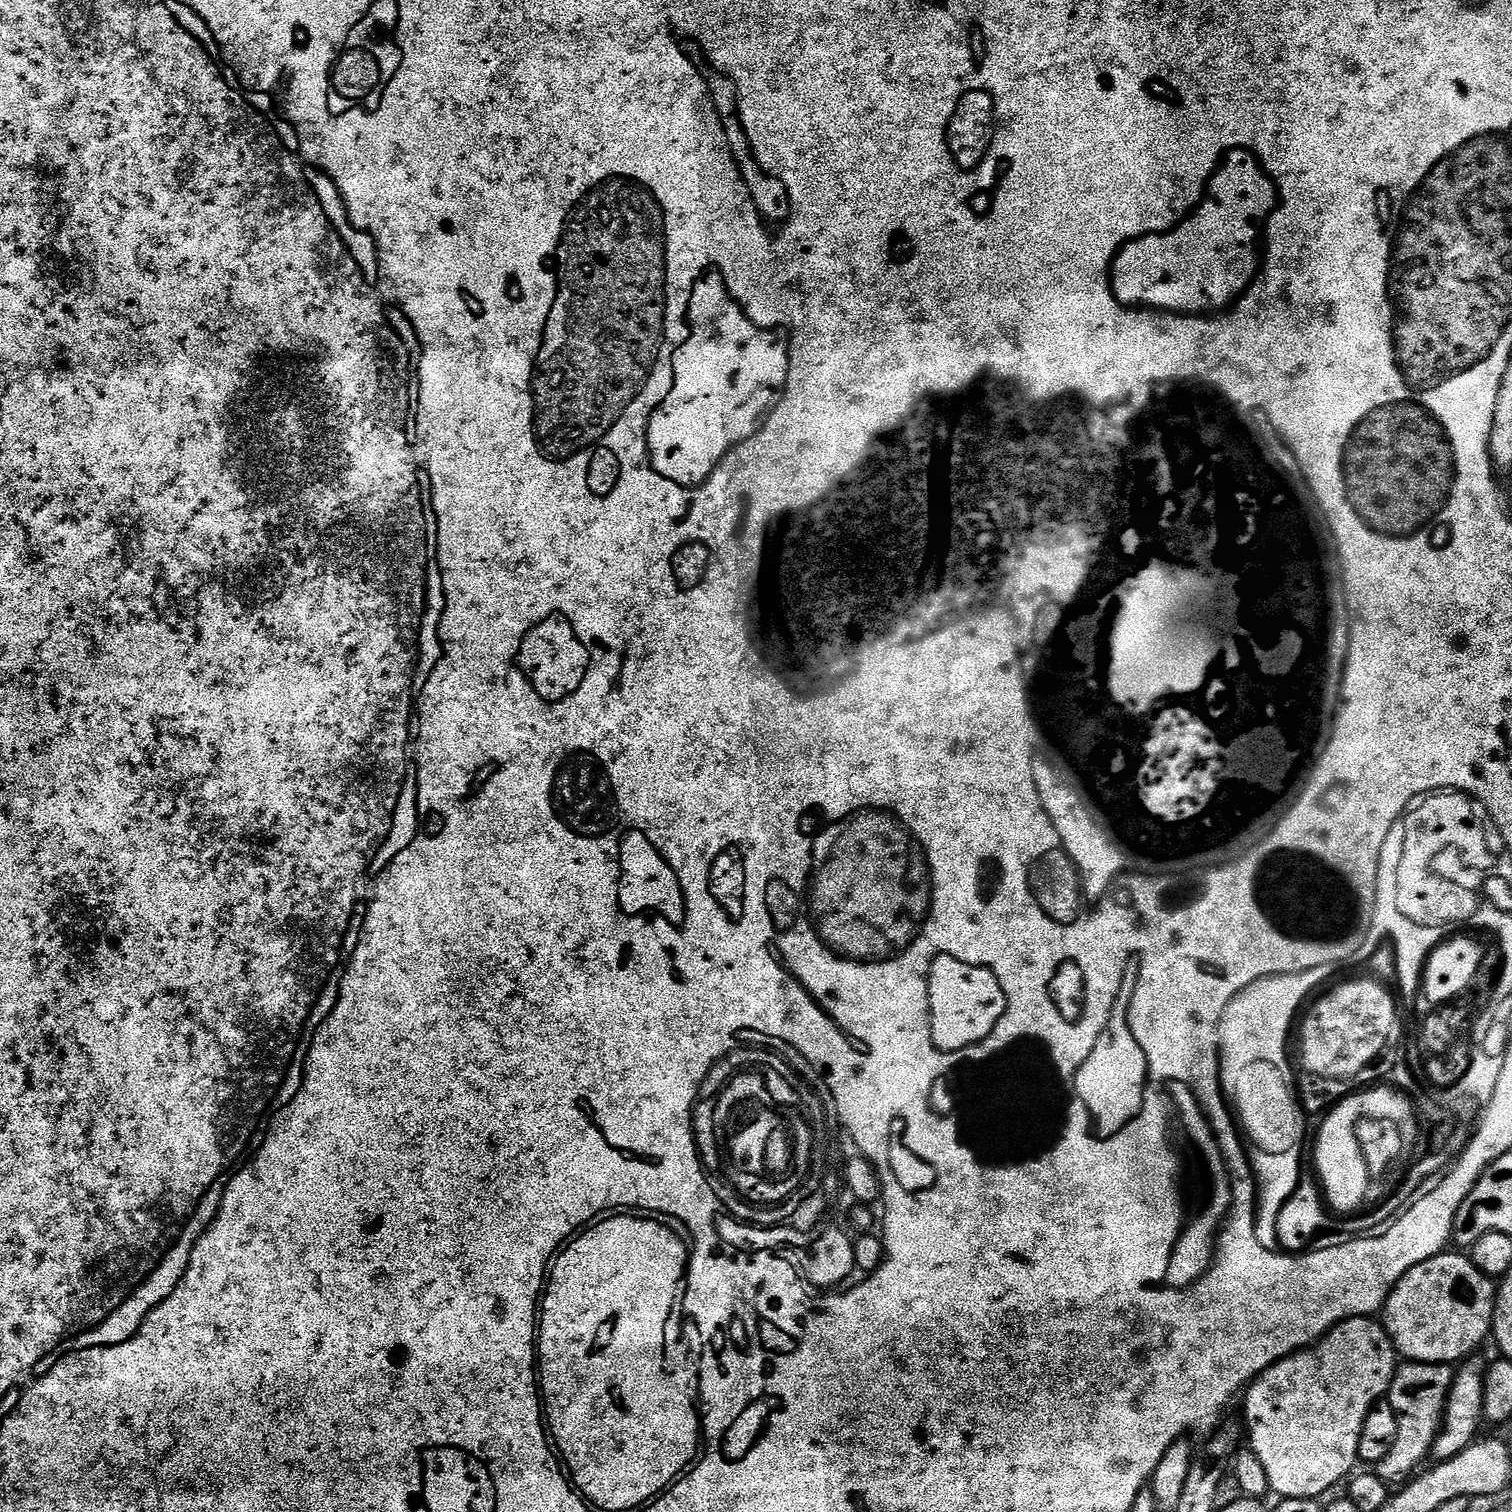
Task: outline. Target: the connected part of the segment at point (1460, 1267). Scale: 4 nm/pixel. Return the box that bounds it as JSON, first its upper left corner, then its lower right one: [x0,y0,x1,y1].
[1382,1250,1497,1364]

